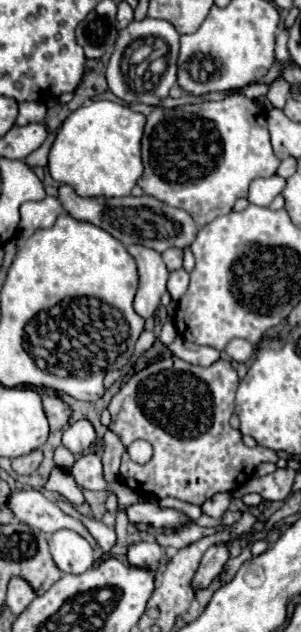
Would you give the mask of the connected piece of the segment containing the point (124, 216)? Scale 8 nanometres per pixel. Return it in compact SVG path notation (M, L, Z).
M60 185L58 187L58 199L66 213L70 213L78 221L88 221L104 231L108 231L112 237L122 241L124 245L144 245L158 253L162 253L168 247L186 247L192 245L198 233L198 225L194 219L184 213L182 209L172 209L164 205L162 201L156 201L154 197L142 195L142 197L80 197L74 193L72 187Z

